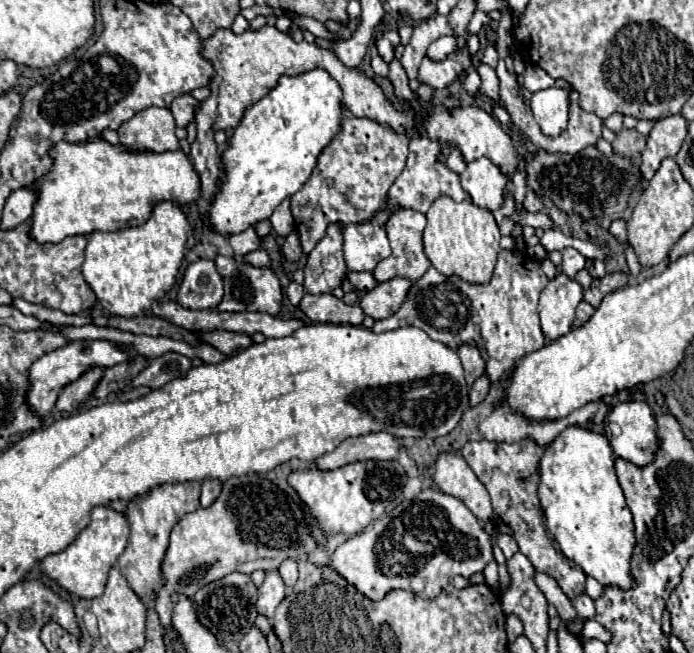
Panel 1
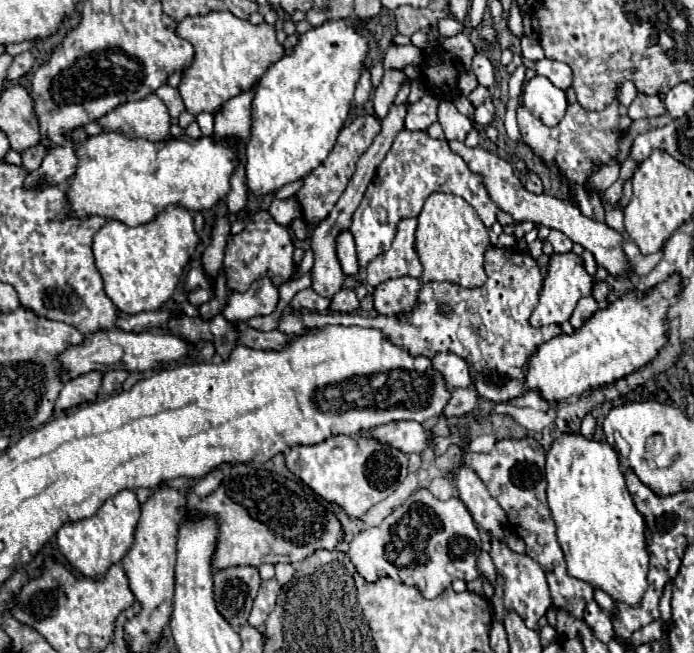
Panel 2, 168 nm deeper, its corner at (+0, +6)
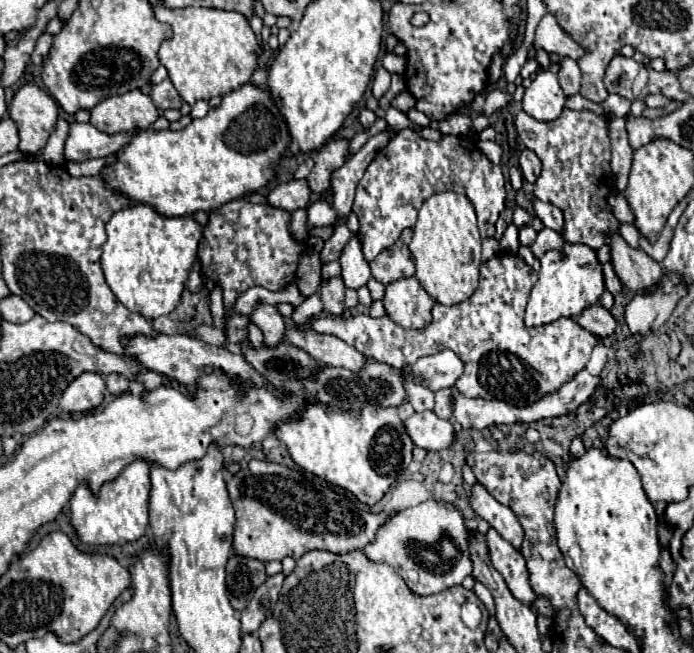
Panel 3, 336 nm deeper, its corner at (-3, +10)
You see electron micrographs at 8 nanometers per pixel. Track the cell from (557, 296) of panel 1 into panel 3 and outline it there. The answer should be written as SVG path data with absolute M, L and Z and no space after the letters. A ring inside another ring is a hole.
M565 242L559 250L549 250L545 256L541 256L541 270L539 280L531 290L527 312L525 312L525 324L527 326L543 326L553 320L559 320L561 316L575 318L583 312L583 308L595 304L599 296L603 294L603 274L601 264L595 256L595 250L583 244L569 244Z

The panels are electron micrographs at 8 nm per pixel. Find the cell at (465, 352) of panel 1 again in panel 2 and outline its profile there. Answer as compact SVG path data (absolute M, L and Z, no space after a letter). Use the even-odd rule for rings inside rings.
M436 354L432 358L432 366L444 376L446 386L450 388L468 388L470 386L470 374L468 374L468 364L456 354Z

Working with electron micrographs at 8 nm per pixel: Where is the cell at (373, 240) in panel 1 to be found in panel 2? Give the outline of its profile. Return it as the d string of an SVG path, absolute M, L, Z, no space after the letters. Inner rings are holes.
M400 130L392 150L376 168L360 206L352 214L350 232L356 240L358 264L368 266L378 254L386 252L392 246L398 222L402 218L416 218L424 200L432 192L450 192L462 196L478 212L486 228L492 228L496 222L498 206L492 202L492 198L488 198L484 178L480 178L480 174L472 174L468 164L450 150L448 140L432 140L424 130Z

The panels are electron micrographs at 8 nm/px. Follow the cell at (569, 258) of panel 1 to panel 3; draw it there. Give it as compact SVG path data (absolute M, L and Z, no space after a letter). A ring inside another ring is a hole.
M533 200L533 208L535 208L535 216L543 222L545 228L555 230L557 234L563 232L563 222L565 222L565 220L563 220L563 212L561 212L557 206L553 206L553 204L549 204L549 202Z

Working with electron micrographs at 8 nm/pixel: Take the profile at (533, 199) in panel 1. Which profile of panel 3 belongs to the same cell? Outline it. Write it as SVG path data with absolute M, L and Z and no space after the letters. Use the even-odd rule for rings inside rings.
M525 148L525 150L521 152L519 164L521 164L521 172L523 172L523 178L525 178L529 184L533 184L533 182L539 178L539 174L541 174L541 162L539 162L537 154Z

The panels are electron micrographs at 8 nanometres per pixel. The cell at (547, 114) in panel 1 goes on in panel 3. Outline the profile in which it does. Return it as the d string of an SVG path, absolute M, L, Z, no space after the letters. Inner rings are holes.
M539 70L535 80L523 96L523 110L535 120L549 122L561 116L565 108L565 94L557 82L557 74L549 70Z

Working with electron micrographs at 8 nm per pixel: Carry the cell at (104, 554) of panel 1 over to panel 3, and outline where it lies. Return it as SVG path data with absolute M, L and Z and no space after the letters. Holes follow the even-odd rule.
M137 460L129 464L123 474L101 486L99 496L95 498L85 484L79 484L71 502L69 502L69 518L81 542L91 546L111 546L111 544L127 544L139 540L149 526L147 518L147 498L151 492L149 480L149 464Z

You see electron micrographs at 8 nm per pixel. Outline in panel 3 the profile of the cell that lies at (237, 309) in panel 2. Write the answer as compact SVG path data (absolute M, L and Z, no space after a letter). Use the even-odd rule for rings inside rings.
M257 302L255 310L249 314L249 320L263 330L267 346L275 346L275 344L279 344L283 340L285 322L283 322L283 316L279 314L277 306Z

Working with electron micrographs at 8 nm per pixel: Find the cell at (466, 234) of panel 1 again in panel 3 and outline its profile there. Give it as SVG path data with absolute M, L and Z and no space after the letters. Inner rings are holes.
M437 192L429 196L419 210L409 250L417 266L415 278L433 300L449 306L459 304L479 288L481 236L475 208L465 194Z

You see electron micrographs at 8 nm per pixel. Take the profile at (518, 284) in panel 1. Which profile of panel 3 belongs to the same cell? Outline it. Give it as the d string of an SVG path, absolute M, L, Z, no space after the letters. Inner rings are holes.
M499 252L491 260L483 262L481 266L481 278L479 288L471 298L465 302L445 306L435 304L433 306L433 320L423 330L411 330L395 324L389 316L383 318L371 318L367 314L341 314L341 316L317 316L311 320L311 328L319 334L333 334L341 338L343 342L355 346L359 352L363 352L367 358L375 358L379 362L387 362L395 368L413 366L421 356L435 354L435 350L451 348L465 364L463 378L455 384L455 388L467 396L467 398L499 398L503 402L515 402L515 406L523 406L523 402L535 402L535 398L541 398L543 394L555 392L563 382L573 378L579 370L585 368L591 350L597 342L597 338L581 328L571 318L560 318L541 328L527 328L523 322L525 304L529 298L529 292L533 284L537 282L537 272L519 256L513 252Z

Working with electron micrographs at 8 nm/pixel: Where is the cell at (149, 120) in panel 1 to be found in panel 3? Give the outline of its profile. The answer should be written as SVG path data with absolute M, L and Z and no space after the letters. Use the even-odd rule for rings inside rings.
M131 90L99 102L99 106L91 110L91 124L105 134L133 134L133 130L151 128L159 116L149 94Z

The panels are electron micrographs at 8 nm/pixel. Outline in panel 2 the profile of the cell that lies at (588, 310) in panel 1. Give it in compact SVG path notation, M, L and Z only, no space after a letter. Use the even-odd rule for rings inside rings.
M588 296L588 298L582 298L580 302L578 302L578 306L576 306L576 310L574 310L574 314L572 314L572 318L570 318L570 324L572 324L572 328L574 330L578 330L594 312L598 310L598 302L592 298L592 296Z

